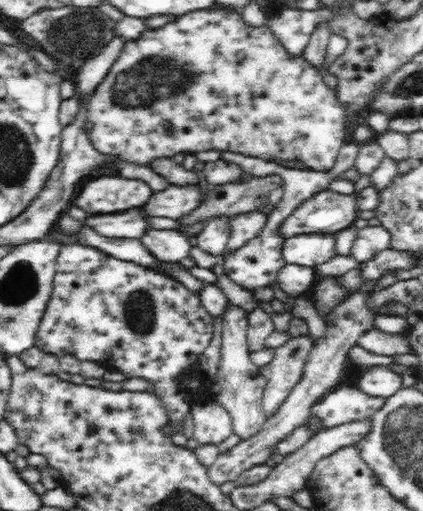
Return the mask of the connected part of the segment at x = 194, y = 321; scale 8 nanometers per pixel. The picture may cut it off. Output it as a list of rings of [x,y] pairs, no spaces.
[[[78,243],[61,244],[59,247],[52,291],[36,333],[35,346],[58,357],[70,355],[80,361],[94,361],[108,371],[122,373],[126,379],[148,380],[146,391],[160,395],[168,411],[168,434],[172,435],[182,427],[185,415],[194,405],[191,397],[198,391],[209,390],[209,382],[199,372],[198,366],[199,356],[205,349],[205,307],[196,301],[195,295],[171,276]]]

